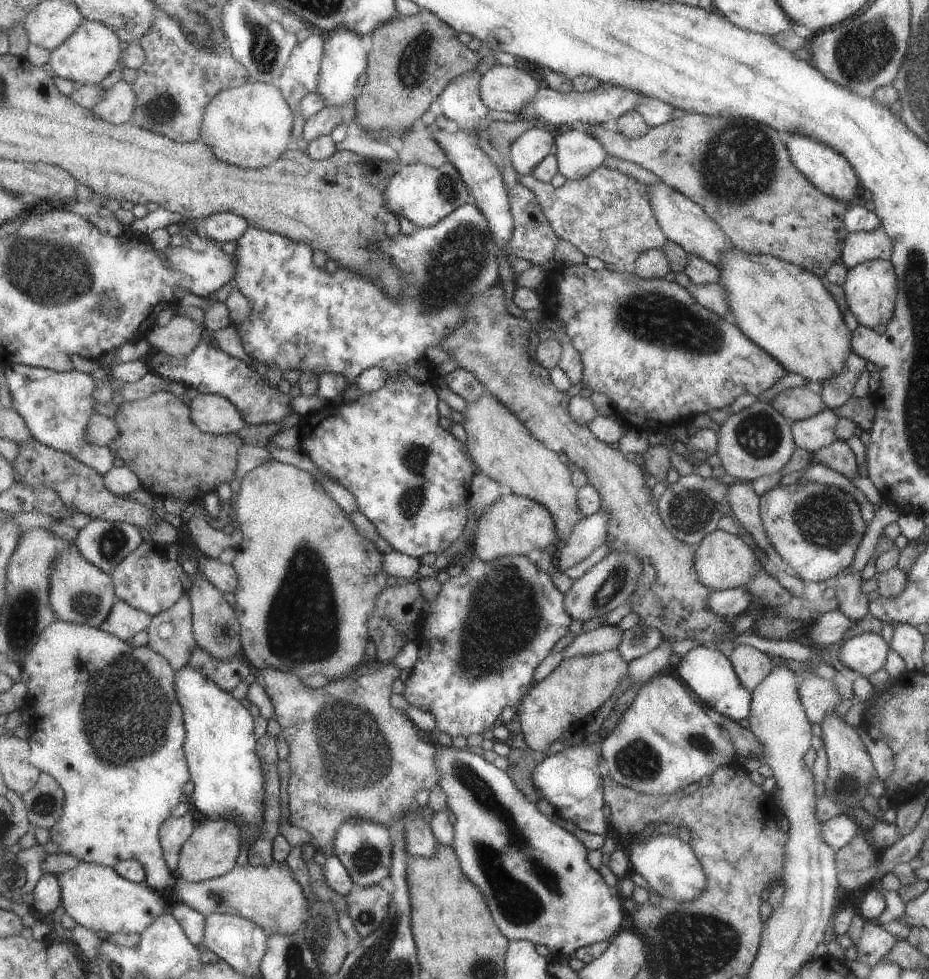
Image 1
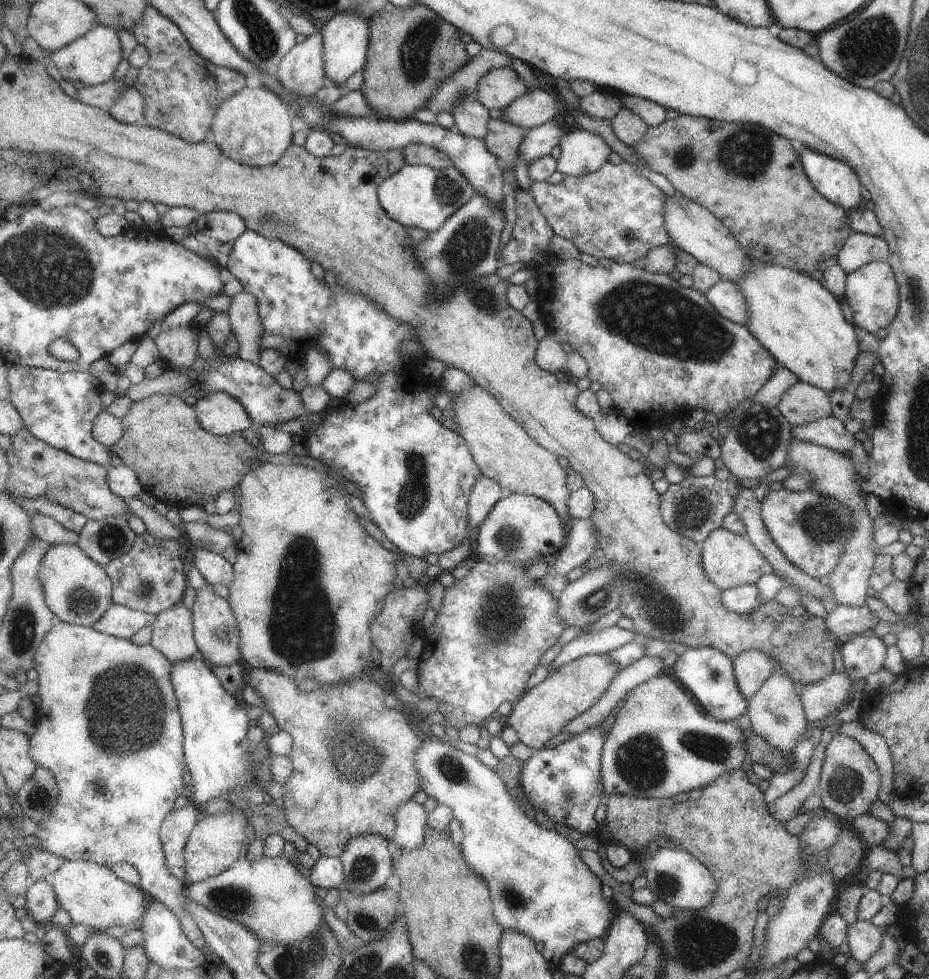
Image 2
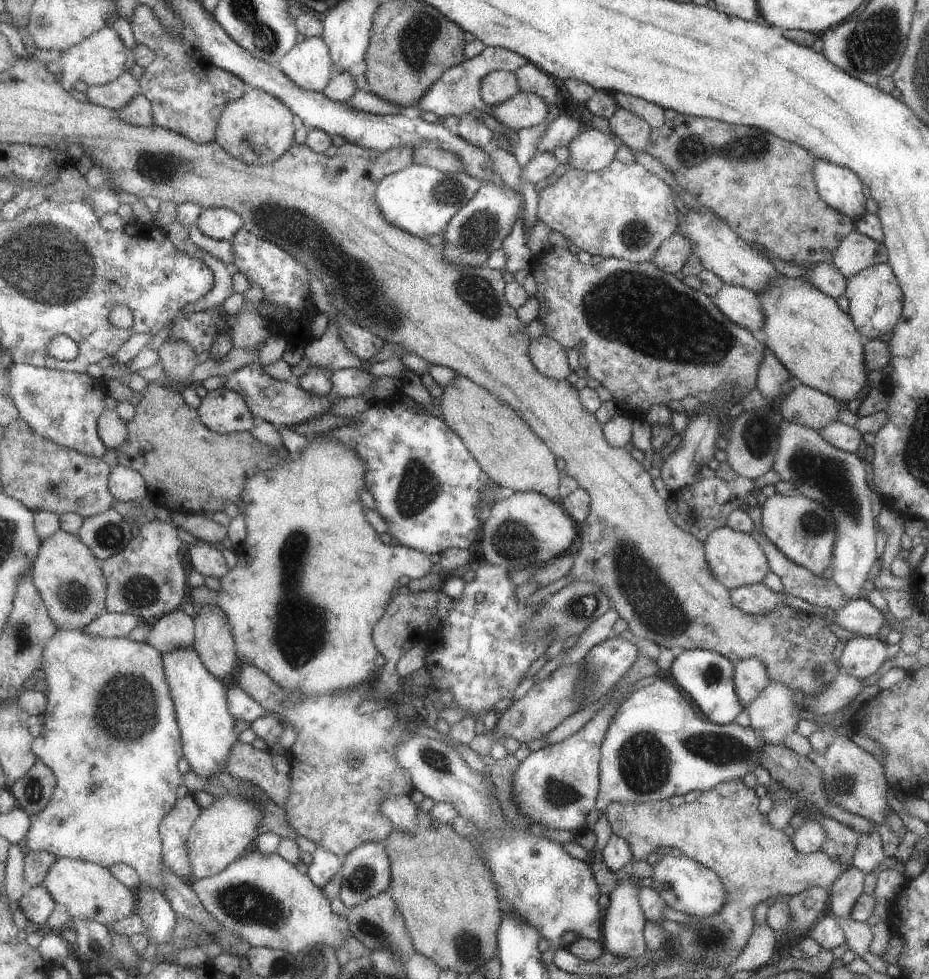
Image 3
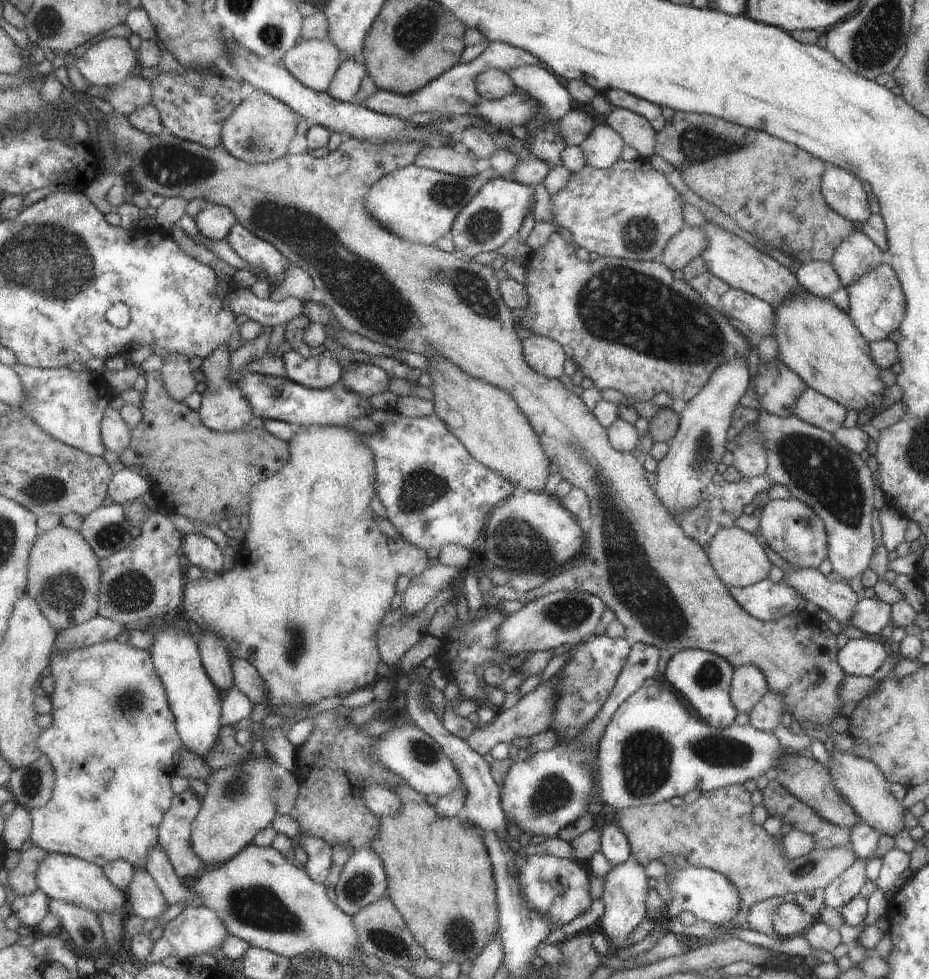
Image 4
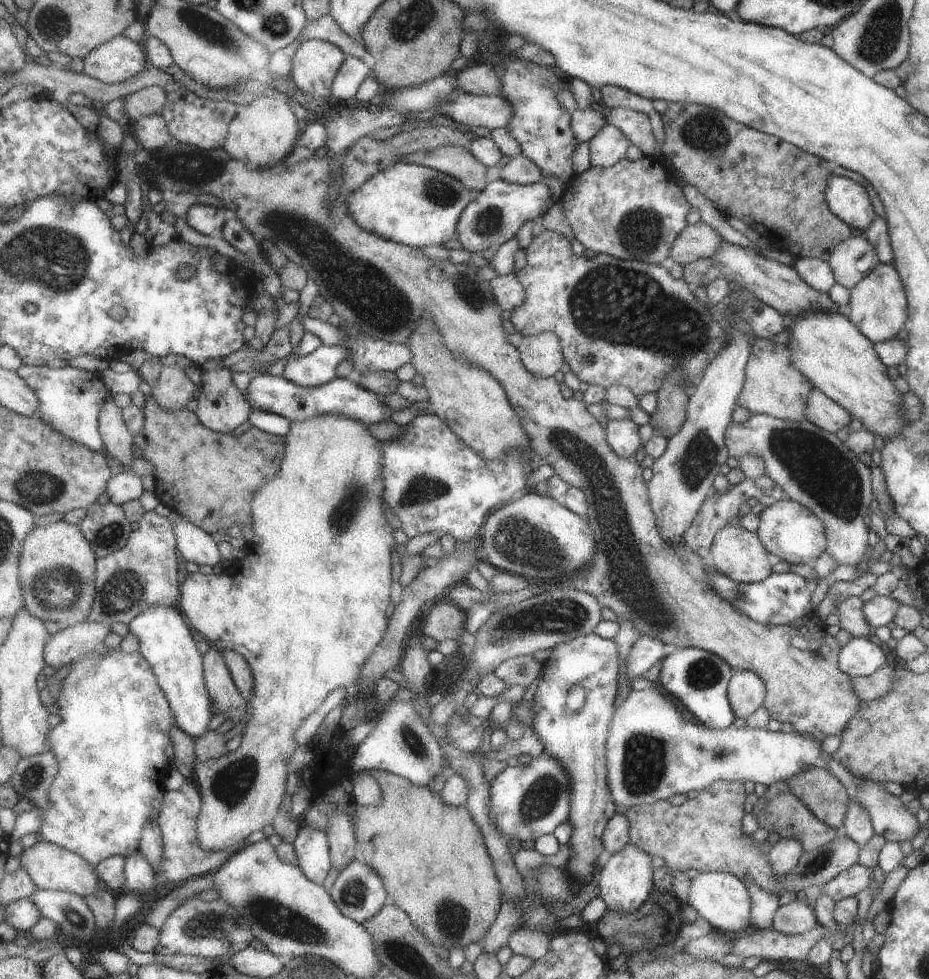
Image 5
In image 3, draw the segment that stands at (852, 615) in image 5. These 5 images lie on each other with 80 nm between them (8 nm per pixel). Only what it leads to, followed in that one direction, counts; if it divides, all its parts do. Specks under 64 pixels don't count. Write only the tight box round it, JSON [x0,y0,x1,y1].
[751,532,848,611]

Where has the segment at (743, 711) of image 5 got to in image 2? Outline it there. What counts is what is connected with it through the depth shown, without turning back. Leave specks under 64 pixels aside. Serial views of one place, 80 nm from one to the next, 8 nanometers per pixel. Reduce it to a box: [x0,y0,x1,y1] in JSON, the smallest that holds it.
[730,649,779,700]

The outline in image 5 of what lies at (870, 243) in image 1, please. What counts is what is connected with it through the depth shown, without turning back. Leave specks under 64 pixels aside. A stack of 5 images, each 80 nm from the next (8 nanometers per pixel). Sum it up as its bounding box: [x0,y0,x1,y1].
[826,232,877,289]

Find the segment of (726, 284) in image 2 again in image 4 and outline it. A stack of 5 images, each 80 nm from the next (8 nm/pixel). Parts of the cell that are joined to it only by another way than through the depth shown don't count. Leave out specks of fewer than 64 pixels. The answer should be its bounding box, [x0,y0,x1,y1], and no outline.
[719,288,773,336]

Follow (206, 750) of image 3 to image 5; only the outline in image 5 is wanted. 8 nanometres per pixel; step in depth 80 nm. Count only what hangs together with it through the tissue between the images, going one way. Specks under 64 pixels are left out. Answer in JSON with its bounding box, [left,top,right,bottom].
[128,606,216,740]

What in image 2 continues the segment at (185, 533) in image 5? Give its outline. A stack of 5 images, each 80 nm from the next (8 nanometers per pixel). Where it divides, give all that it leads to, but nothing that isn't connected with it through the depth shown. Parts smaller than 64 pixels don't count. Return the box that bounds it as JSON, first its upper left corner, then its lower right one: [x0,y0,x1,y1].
[194,547,234,586]

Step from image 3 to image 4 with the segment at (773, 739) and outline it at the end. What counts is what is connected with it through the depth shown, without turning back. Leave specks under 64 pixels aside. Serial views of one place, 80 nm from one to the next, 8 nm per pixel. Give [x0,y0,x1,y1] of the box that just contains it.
[749,690,785,734]

